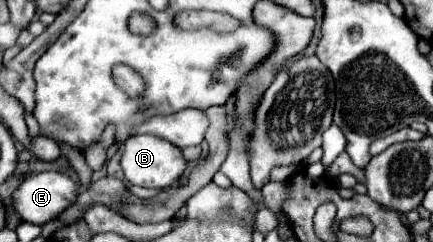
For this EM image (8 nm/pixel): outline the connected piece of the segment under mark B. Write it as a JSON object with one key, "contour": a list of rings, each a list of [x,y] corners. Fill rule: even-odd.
{"contour":[[[133,135],[123,143],[121,151],[123,151],[121,167],[123,167],[125,179],[139,187],[169,189],[171,185],[175,185],[179,181],[179,177],[187,169],[187,161],[185,161],[181,149],[155,135]]]}

